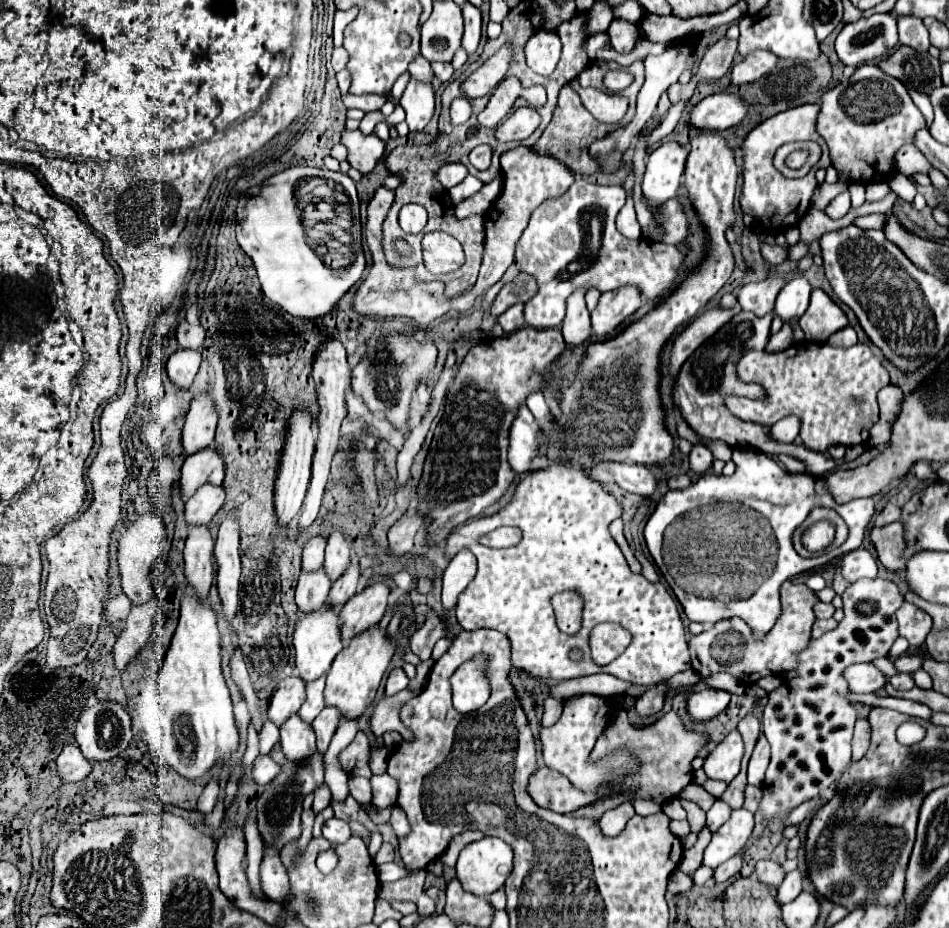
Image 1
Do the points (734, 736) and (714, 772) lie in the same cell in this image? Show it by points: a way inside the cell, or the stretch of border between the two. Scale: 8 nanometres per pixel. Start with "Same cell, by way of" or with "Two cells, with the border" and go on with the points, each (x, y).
Same cell, by way of (725, 754)

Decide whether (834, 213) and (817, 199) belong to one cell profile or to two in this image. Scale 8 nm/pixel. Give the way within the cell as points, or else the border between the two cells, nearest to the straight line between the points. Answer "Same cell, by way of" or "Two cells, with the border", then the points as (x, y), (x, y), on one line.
Two cells, with the border (825, 212), (828, 204), (838, 194), (847, 189)

